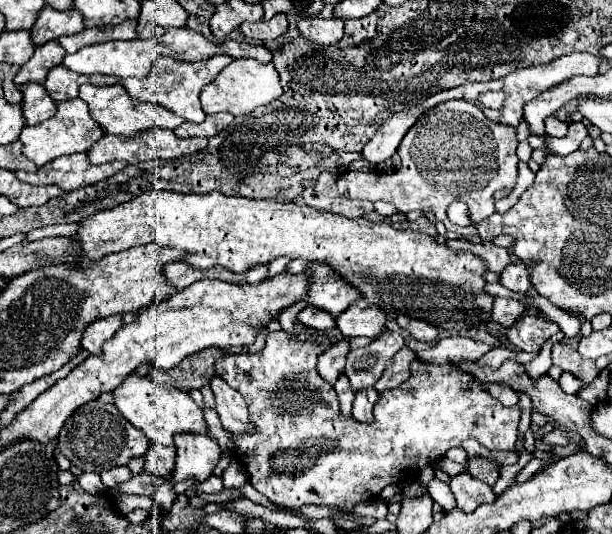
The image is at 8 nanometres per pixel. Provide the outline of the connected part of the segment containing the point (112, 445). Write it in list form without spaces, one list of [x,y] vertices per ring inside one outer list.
[[[93,399],[83,407],[77,407],[67,423],[61,427],[57,437],[57,449],[71,461],[71,465],[79,467],[81,471],[101,473],[111,469],[113,465],[127,465],[131,457],[141,457],[149,451],[147,439],[137,427],[131,427],[123,415],[119,415],[113,403],[103,403]]]

